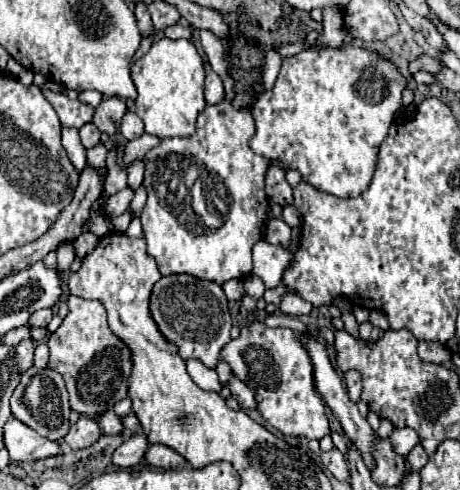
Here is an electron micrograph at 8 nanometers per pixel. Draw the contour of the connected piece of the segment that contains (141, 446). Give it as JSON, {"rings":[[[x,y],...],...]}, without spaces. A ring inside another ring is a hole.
{"rings":[[[135,434],[133,438],[125,440],[115,452],[113,452],[113,458],[111,462],[119,468],[133,468],[137,466],[139,462],[143,462],[143,454],[145,454],[145,448],[149,446],[147,438],[143,434]]]}

